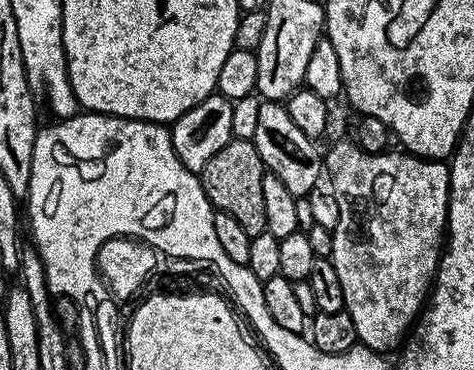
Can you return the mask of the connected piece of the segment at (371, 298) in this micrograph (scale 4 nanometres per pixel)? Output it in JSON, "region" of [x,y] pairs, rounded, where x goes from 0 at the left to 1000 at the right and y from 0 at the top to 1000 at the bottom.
{"region":[[[743,378],[713,384],[684,416],[684,459],[705,489],[705,535],[713,543],[713,603],[700,611],[705,668],[696,697],[717,743],[728,838],[743,854],[743,876],[751,876],[757,927],[800,951],[838,938],[876,878],[924,735],[949,584],[947,446],[863,411],[823,414],[781,416]]]}

